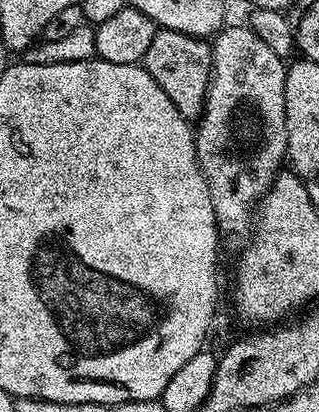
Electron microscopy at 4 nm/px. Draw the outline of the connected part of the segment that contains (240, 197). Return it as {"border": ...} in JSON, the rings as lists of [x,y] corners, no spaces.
{"border":[[[247,24],[231,25],[215,34],[211,42],[212,78],[208,84],[208,99],[198,118],[200,126],[197,124],[194,129],[196,158],[210,191],[210,203],[214,203],[216,228],[225,238],[240,237],[244,232],[245,236],[253,228],[258,203],[268,194],[276,174],[281,172],[288,151],[285,58],[274,55]]]}

